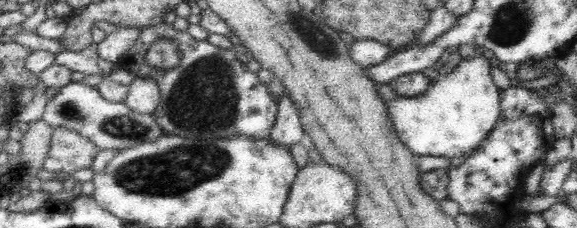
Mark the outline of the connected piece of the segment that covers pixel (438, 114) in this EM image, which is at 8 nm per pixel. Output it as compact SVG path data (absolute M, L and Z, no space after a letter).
M487 54L463 60L447 76L431 79L423 94L397 97L387 102L391 125L403 145L419 156L455 158L469 156L478 148L500 118L500 90L491 80L491 64Z

